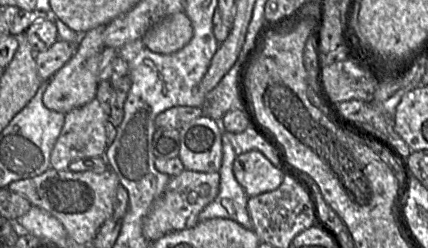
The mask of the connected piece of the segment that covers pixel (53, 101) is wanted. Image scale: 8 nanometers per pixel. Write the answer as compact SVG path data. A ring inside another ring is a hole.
M100 25L81 35L73 57L52 76L43 94L43 104L49 110L67 114L95 99L98 86L98 68L105 47L103 40L105 26Z

